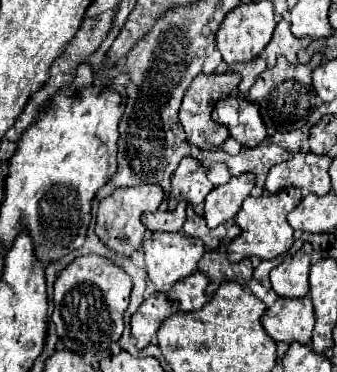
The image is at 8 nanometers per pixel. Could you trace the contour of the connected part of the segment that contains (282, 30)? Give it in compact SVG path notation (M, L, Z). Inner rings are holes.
M281 20L275 28L275 34L271 38L271 42L267 44L267 48L263 50L265 52L265 60L267 60L267 66L275 66L275 58L279 54L283 54L287 60L291 62L297 62L297 52L307 48L311 42L311 38L297 38L291 34L289 30L289 22L287 20Z

